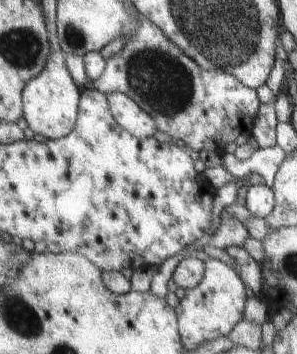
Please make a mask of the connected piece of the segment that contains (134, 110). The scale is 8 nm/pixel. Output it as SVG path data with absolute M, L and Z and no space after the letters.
M120 91L109 92L107 100L113 117L125 131L139 139L155 136L155 120L132 97Z

